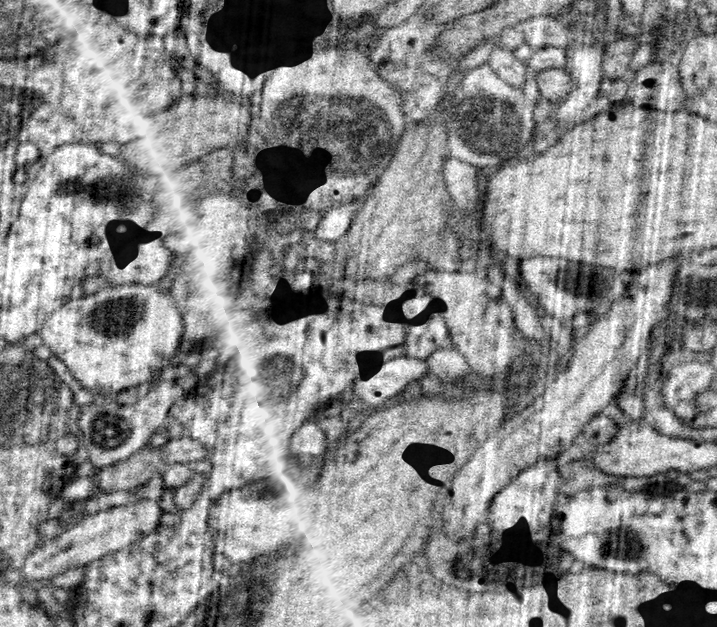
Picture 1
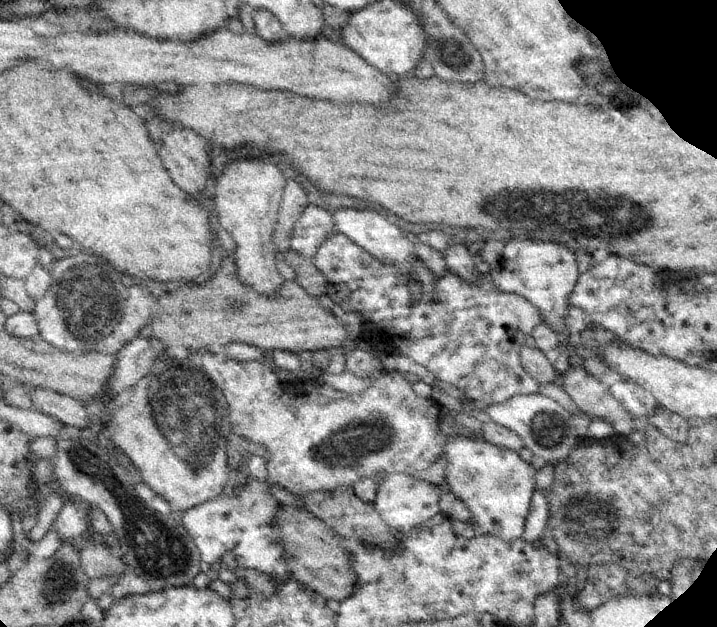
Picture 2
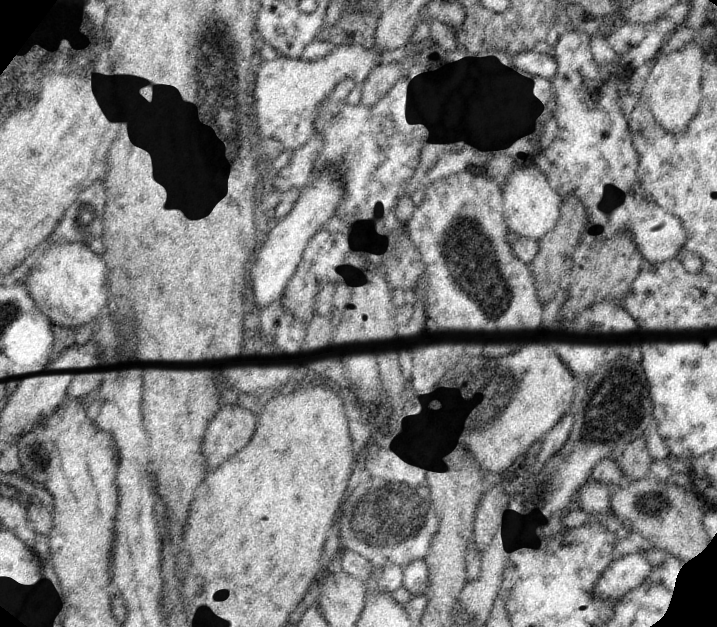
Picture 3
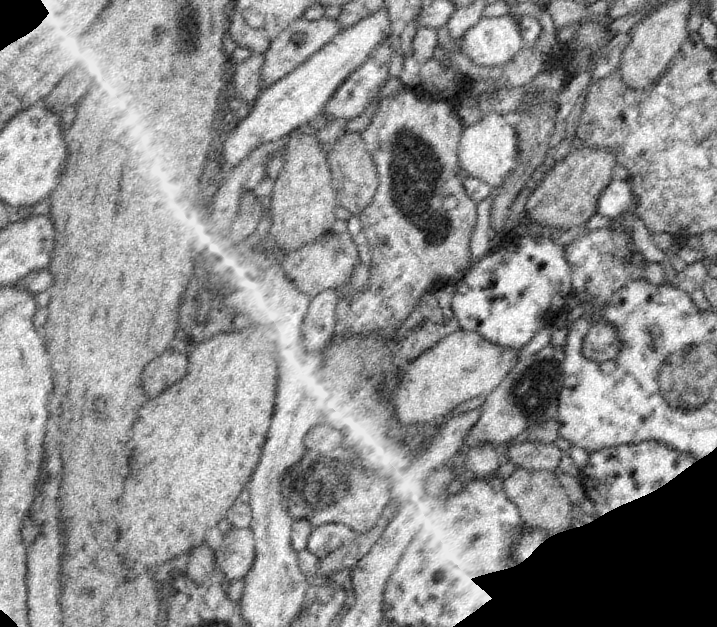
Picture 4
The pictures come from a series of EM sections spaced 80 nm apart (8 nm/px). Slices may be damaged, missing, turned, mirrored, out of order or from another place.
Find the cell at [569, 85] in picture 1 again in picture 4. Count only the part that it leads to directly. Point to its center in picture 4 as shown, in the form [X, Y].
[235, 558]

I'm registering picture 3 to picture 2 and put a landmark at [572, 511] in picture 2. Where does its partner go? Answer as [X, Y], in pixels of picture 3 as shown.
[511, 33]

